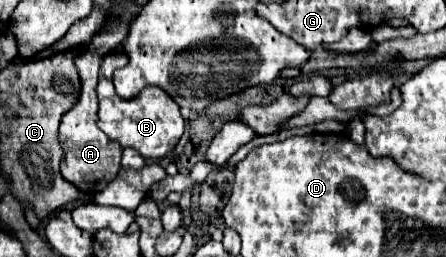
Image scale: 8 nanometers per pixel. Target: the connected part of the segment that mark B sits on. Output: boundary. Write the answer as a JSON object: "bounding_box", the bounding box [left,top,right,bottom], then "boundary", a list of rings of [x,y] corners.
{"bounding_box":[97,52,183,160],"boundary":[[[113,52],[111,56],[105,56],[99,70],[99,84],[97,84],[97,98],[99,98],[99,128],[107,134],[109,140],[119,142],[121,148],[133,148],[137,150],[145,160],[161,160],[165,158],[179,142],[183,134],[183,118],[179,112],[179,106],[171,100],[169,94],[165,94],[161,88],[147,86],[141,90],[139,96],[133,100],[123,100],[113,90],[113,70],[123,68],[127,60],[119,56],[119,52]]]}

